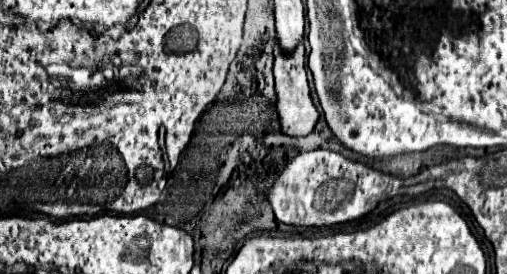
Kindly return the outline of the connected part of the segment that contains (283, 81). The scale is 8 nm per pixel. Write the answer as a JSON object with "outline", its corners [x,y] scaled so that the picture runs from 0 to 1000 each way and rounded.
{"outline":[[[592,153],[580,182],[564,190],[552,161],[540,161],[540,285],[544,285],[544,394],[552,423],[556,482],[568,496],[604,496],[615,482],[627,409],[611,358],[611,321],[604,292],[604,241],[600,241],[600,153]]]}

